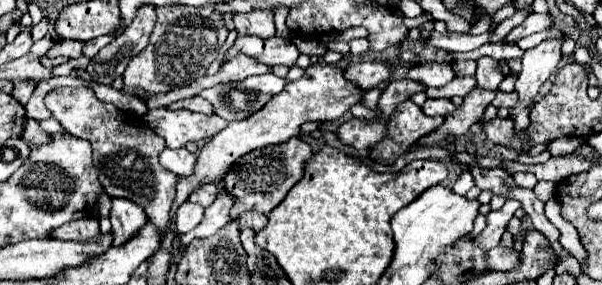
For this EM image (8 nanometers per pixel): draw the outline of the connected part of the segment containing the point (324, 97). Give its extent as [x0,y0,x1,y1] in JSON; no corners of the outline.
[172,64,362,224]

